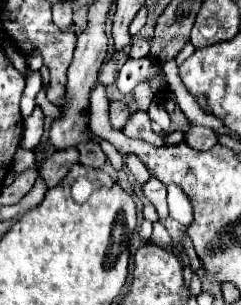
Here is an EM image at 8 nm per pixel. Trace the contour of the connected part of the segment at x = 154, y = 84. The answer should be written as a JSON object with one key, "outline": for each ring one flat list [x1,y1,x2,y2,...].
{"outline":[[129,58,123,64,123,68,119,70,117,88,121,90,121,94,129,94,129,92,133,92,133,88,139,82,151,82,151,88,157,94,165,86,165,82,161,82,161,78,157,78,159,70,161,70,161,64,153,64,147,58,143,58,143,60,131,60]]}

